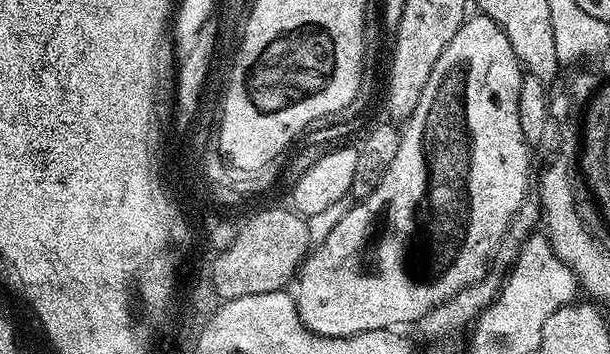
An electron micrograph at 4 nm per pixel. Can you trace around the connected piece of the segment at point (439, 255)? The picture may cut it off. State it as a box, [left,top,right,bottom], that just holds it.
[293,16,531,337]

